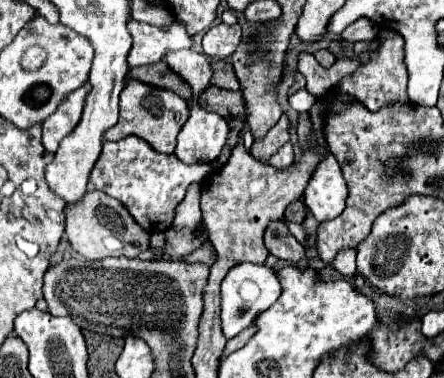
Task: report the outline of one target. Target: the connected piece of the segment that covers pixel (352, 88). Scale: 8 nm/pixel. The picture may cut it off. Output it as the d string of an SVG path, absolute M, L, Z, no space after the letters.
M380 30L378 32L378 48L370 52L368 62L356 68L354 74L344 76L332 92L340 92L340 96L352 96L360 104L364 104L370 112L378 112L382 106L400 102L400 104L410 104L408 94L406 94L406 84L408 84L408 70L404 64L404 40L398 32L394 30Z

